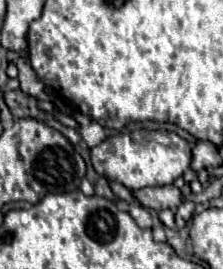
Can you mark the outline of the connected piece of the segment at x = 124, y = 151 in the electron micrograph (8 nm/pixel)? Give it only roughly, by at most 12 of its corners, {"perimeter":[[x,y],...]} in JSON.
{"perimeter":[[140,129],[90,149],[98,175],[170,185],[192,149],[172,131]]}

